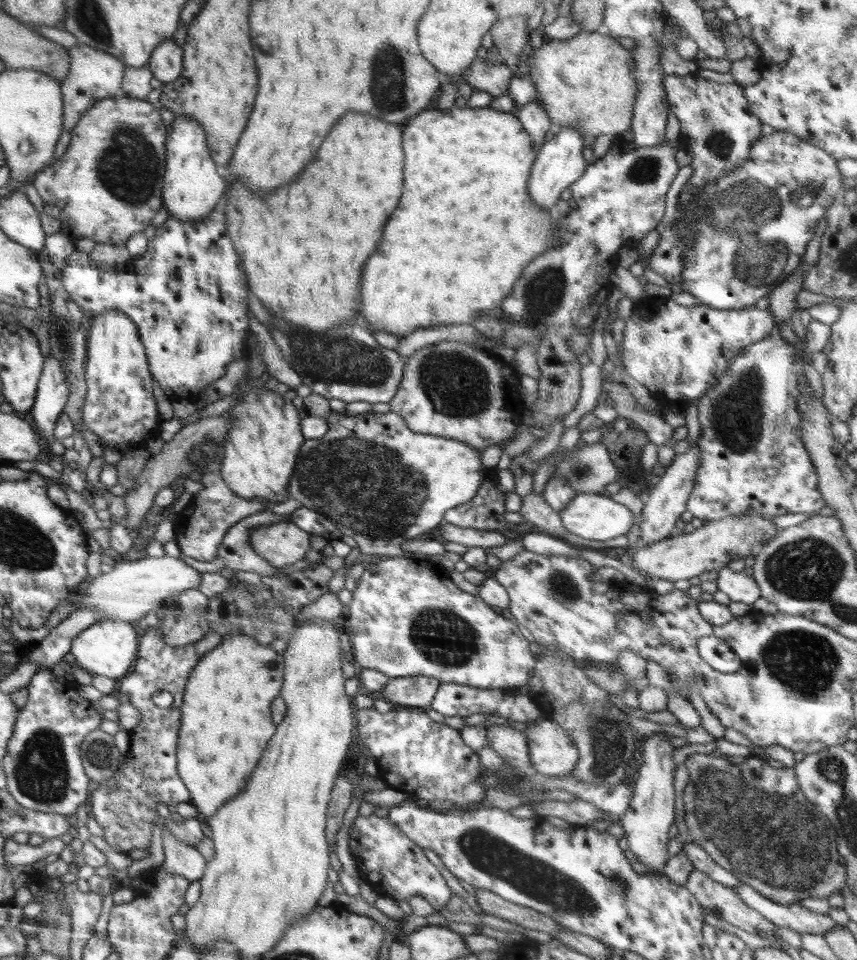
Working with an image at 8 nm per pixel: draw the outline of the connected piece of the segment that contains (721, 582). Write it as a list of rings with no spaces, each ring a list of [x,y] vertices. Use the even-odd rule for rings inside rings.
[[[727,566],[723,567],[718,570],[715,581],[718,590],[724,592],[734,602],[744,602],[744,604],[753,606],[754,602],[761,597],[756,581],[743,571],[735,572]]]

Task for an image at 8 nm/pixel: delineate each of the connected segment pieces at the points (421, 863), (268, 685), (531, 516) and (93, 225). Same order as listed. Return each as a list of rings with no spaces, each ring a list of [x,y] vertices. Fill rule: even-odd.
[[[376,814],[354,818],[349,833],[350,852],[356,858],[356,868],[363,880],[380,896],[408,901],[410,897],[422,897],[438,911],[452,898],[444,876],[424,855],[423,849],[411,841],[387,817],[378,818]]]
[[[244,634],[224,637],[217,648],[206,654],[194,666],[185,687],[181,706],[181,725],[177,741],[177,773],[182,778],[182,782],[184,782],[186,788],[190,791],[190,802],[198,809],[200,816],[202,815],[207,819],[210,818],[226,801],[229,801],[232,797],[236,797],[240,791],[246,789],[246,783],[248,783],[254,767],[256,767],[264,750],[267,748],[270,738],[276,732],[277,725],[272,722],[271,718],[271,704],[274,698],[278,697],[281,692],[284,670],[285,666],[282,655],[272,650],[270,646],[263,646],[254,640],[254,638],[245,636]]]
[[[531,491],[521,499],[522,506],[520,506],[519,513],[524,520],[535,524],[542,532],[550,533],[565,540],[564,534],[568,530],[562,526],[559,513],[546,503],[543,493]]]
[[[116,95],[106,97],[88,108],[71,131],[70,144],[62,157],[50,168],[34,177],[34,187],[44,201],[46,214],[60,220],[60,233],[74,243],[90,238],[96,243],[124,245],[151,224],[162,207],[163,178],[165,174],[165,139],[167,129],[160,111],[141,98]]]

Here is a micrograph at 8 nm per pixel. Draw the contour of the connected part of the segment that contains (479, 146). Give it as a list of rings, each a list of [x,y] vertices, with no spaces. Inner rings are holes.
[[[468,105],[464,108],[452,106],[444,111],[429,107],[411,118],[403,130],[403,142],[406,166],[404,166],[404,192],[400,198],[400,206],[396,206],[392,218],[384,226],[380,246],[368,258],[366,270],[362,270],[362,284],[360,284],[360,295],[357,300],[361,320],[368,322],[376,331],[384,330],[399,339],[420,328],[442,324],[472,324],[481,312],[485,314],[486,310],[490,309],[499,311],[501,302],[512,294],[514,282],[521,276],[524,266],[532,260],[532,256],[553,250],[558,242],[558,236],[554,234],[556,213],[542,211],[534,206],[526,192],[526,182],[528,182],[533,163],[537,160],[536,156],[540,147],[532,143],[515,114],[498,112],[489,107],[471,108]]]

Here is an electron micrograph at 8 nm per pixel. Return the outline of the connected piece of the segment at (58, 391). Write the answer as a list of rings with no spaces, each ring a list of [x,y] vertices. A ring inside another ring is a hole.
[[[52,353],[46,357],[45,372],[42,372],[41,380],[38,381],[37,394],[36,405],[31,413],[36,426],[40,428],[38,433],[42,433],[49,446],[56,440],[54,432],[57,422],[65,411],[70,394],[66,374],[62,371],[60,361]]]

